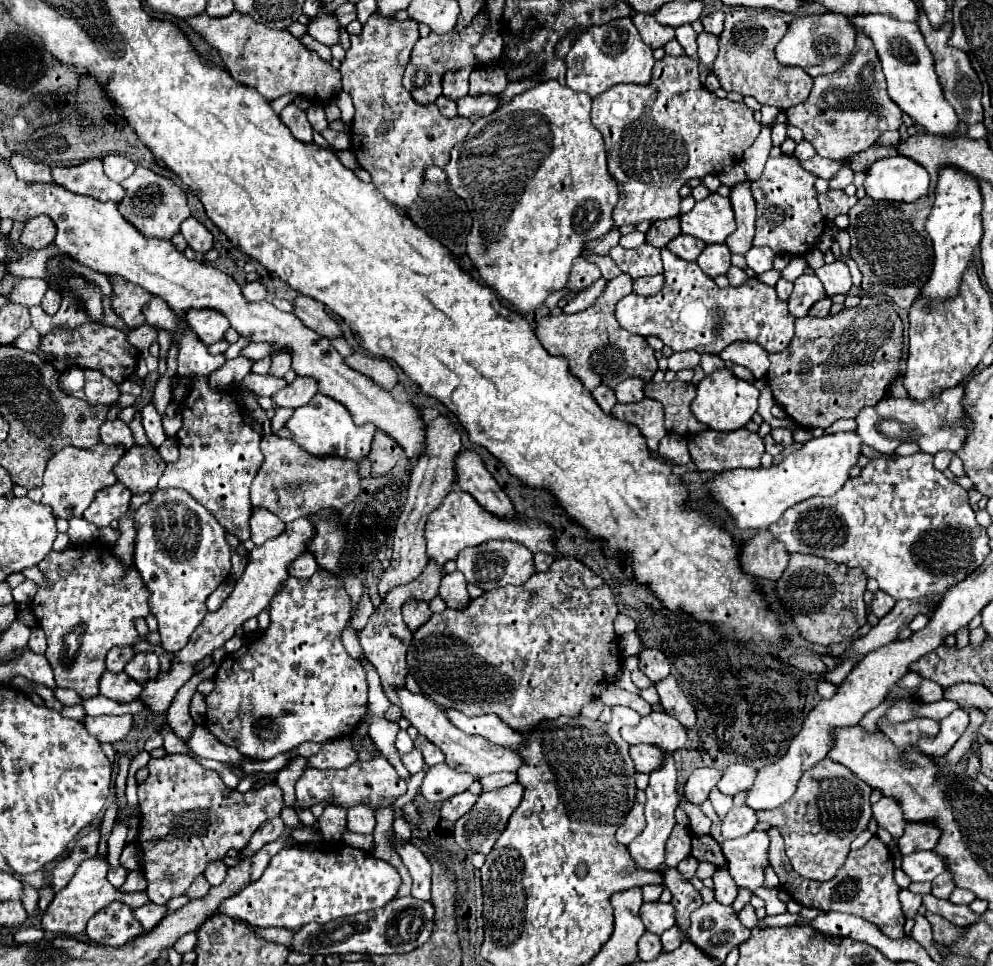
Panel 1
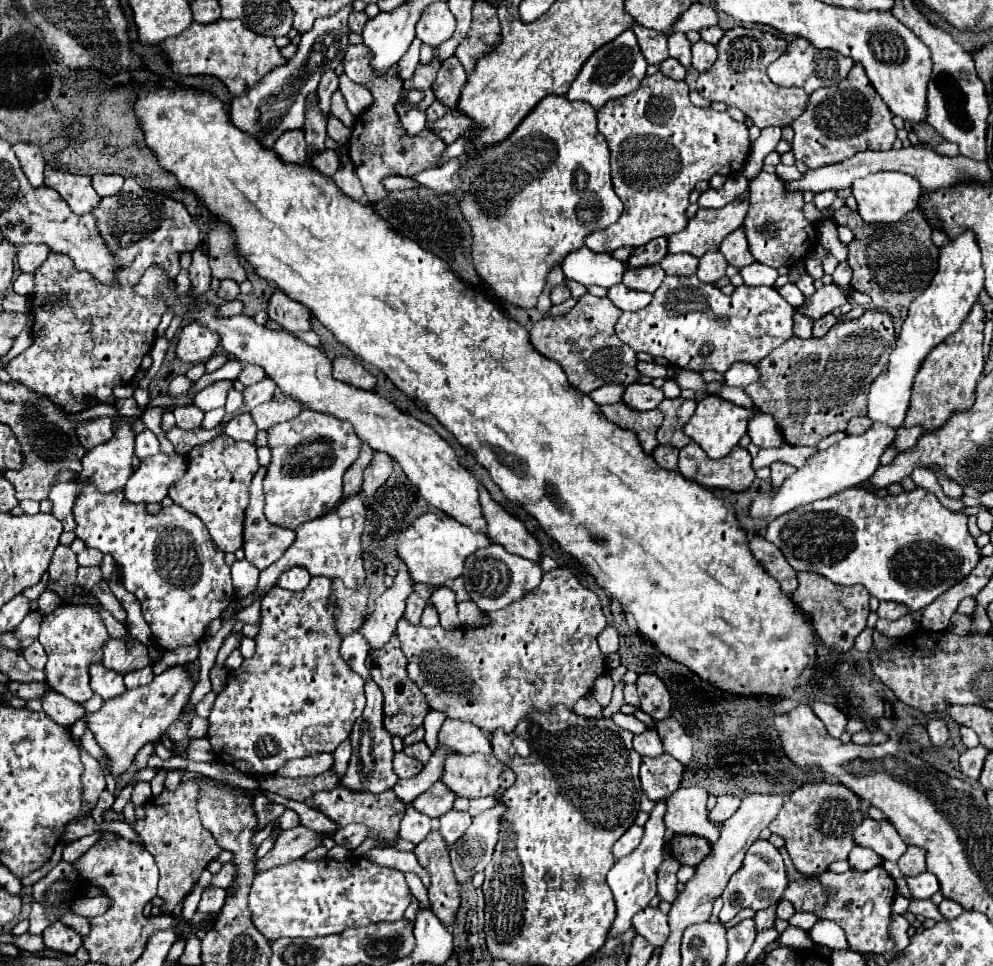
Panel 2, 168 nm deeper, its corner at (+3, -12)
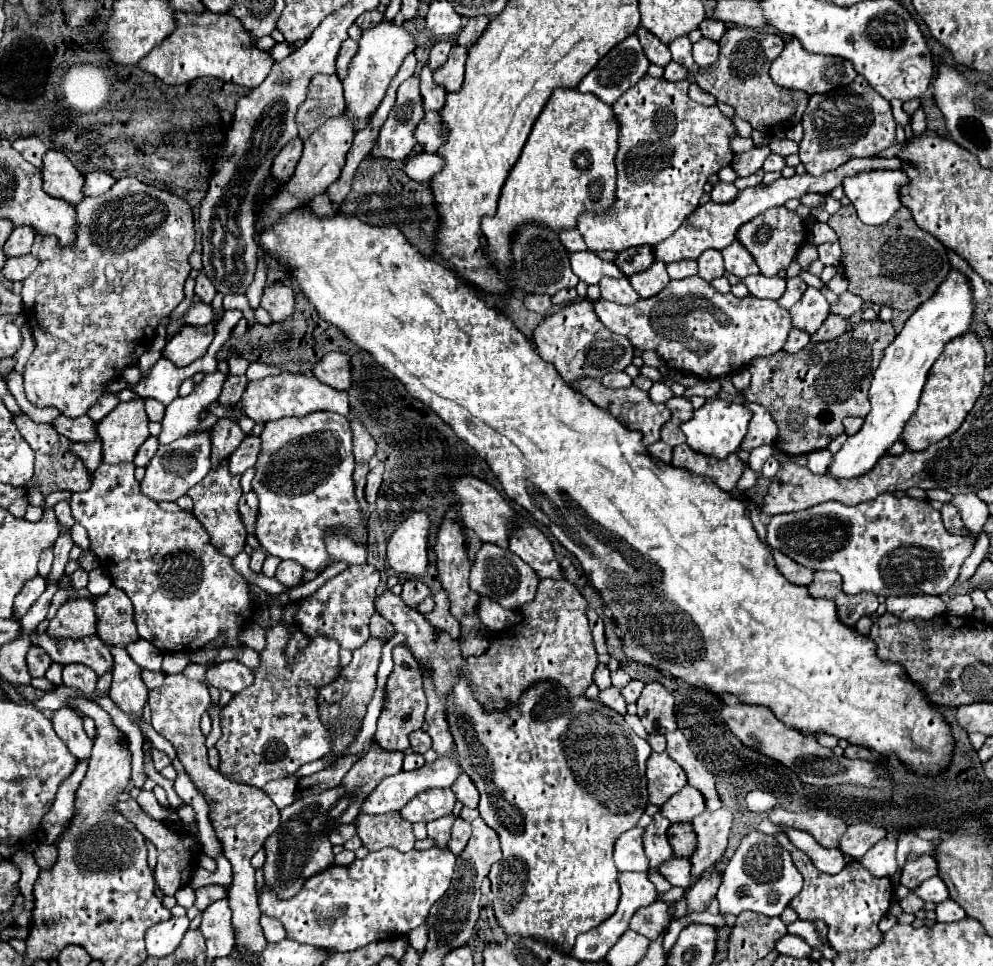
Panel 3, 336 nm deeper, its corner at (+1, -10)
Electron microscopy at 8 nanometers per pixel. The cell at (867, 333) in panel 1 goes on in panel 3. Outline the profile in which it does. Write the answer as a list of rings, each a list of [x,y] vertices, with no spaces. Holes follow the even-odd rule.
[[[880,318],[868,322],[862,320],[852,330],[830,342],[810,342],[796,354],[780,350],[770,358],[756,358],[750,362],[748,370],[752,374],[752,382],[742,394],[748,402],[762,404],[770,410],[778,424],[780,444],[776,444],[776,450],[788,456],[810,454],[826,448],[832,438],[844,432],[842,420],[846,416],[864,418],[870,412],[870,378],[894,336],[896,332],[892,322],[884,322]]]

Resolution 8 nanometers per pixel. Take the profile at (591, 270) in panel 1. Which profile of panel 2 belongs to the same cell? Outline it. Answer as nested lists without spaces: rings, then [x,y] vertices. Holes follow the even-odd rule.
[[[564,282],[552,288],[552,294],[550,294],[552,304],[562,304],[562,302],[568,300],[568,298],[570,298],[570,290],[568,290],[568,286],[566,286]]]

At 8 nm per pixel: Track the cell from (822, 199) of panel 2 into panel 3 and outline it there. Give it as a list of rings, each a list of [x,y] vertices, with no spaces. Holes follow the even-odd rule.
[[[810,192],[810,194],[802,196],[800,202],[806,204],[806,206],[810,206],[810,208],[822,208],[824,202],[826,202],[826,196],[824,194],[818,194],[818,192]]]

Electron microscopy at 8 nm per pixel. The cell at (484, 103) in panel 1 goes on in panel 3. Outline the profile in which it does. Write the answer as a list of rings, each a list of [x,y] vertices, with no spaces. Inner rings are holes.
[[[426,112],[422,122],[418,124],[418,130],[414,132],[416,140],[424,146],[426,152],[436,154],[438,148],[448,140],[448,126],[444,126],[438,112]]]

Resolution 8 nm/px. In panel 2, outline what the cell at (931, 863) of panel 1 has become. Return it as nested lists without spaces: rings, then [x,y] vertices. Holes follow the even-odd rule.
[[[922,872],[918,876],[906,878],[906,882],[908,882],[908,888],[910,888],[910,896],[914,900],[932,898],[932,894],[936,894],[940,890],[938,878],[934,874],[930,874],[930,872]]]

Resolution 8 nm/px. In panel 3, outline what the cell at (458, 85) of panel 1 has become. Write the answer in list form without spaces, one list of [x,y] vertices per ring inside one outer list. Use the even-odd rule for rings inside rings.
[[[454,46],[446,64],[442,64],[438,70],[434,70],[434,82],[446,92],[458,92],[462,88],[464,80],[464,62],[466,62],[468,50],[462,46]]]

